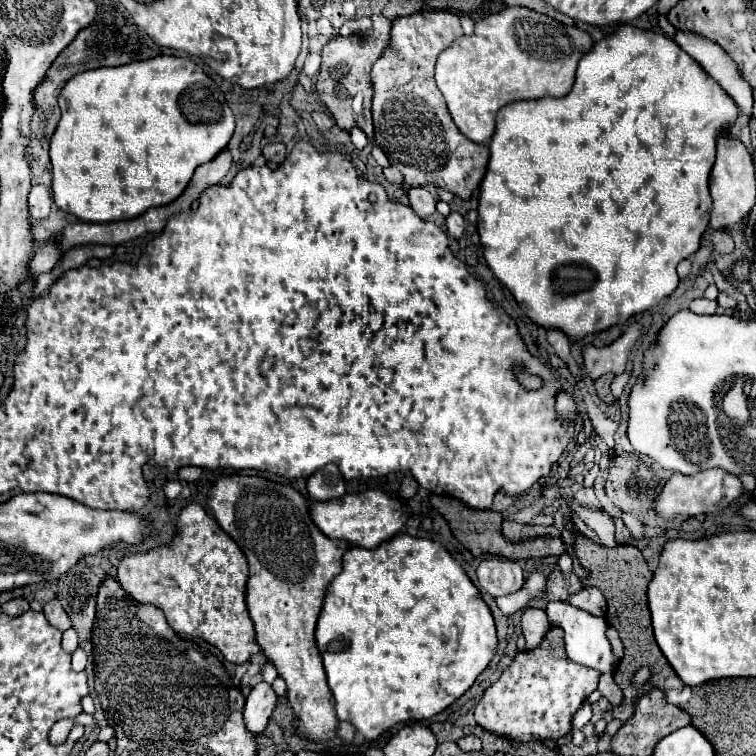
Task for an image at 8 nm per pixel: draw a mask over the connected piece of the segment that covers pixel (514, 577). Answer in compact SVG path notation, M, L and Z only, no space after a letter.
M491 556L479 564L477 578L479 578L479 584L493 598L513 594L513 592L521 590L523 582L525 582L523 570L519 568L517 562L513 562L509 558L497 558L497 556Z

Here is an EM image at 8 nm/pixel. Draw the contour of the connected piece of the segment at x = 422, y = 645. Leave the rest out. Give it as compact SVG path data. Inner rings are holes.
M407 534L395 536L395 538L379 544L377 548L371 548L371 550L369 548L359 548L359 546L351 546L347 550L347 554L343 556L341 574L337 574L331 580L331 584L327 586L323 610L321 610L319 620L317 620L315 638L317 638L319 652L323 656L327 682L329 682L329 688L331 688L331 694L333 694L333 700L335 700L337 718L339 720L349 720L357 728L357 732L361 732L367 740L375 740L377 736L381 736L383 732L391 730L397 724L403 724L403 722L409 722L409 720L427 720L427 718L433 718L439 712L443 712L447 706L457 702L473 686L477 676L489 666L491 658L497 654L497 634L495 634L493 614L491 614L489 606L485 604L485 600L481 598L475 584L465 574L465 570L443 548L443 544L433 542L433 540L423 540L423 538L411 538Z

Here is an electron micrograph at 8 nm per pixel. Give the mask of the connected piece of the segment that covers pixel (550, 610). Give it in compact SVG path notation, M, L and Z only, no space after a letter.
M549 602L549 604L547 604L547 618L549 618L549 624L551 624L553 628L561 628L561 630L565 632L567 656L569 656L573 662L583 664L583 666L591 666L591 668L599 670L601 674L615 670L617 658L613 656L611 644L609 644L607 636L605 636L605 630L607 630L605 618L591 616L589 612L585 612L585 610L581 610L581 608L575 608L575 606L567 604L567 602Z

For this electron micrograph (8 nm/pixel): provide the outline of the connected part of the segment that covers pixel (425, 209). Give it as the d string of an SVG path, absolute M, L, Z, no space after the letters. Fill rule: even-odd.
M411 188L409 190L409 200L411 200L411 208L421 218L427 218L435 212L435 198L429 194L427 188Z

